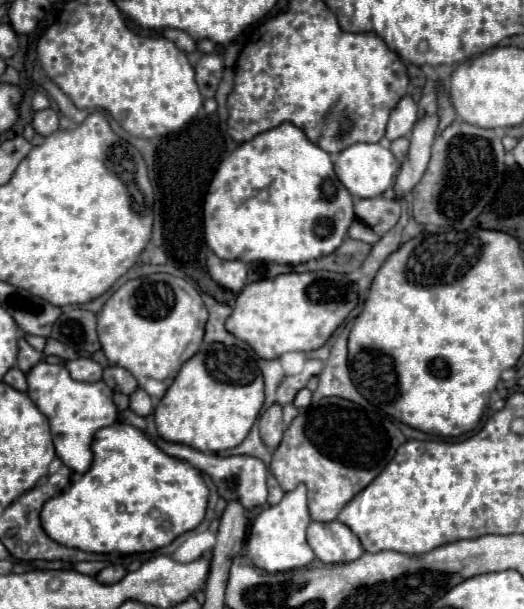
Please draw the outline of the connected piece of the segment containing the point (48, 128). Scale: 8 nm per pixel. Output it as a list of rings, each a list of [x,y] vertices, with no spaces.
[[[54,109],[36,111],[34,119],[32,119],[32,127],[34,127],[36,133],[40,133],[44,137],[58,131],[58,113]]]

